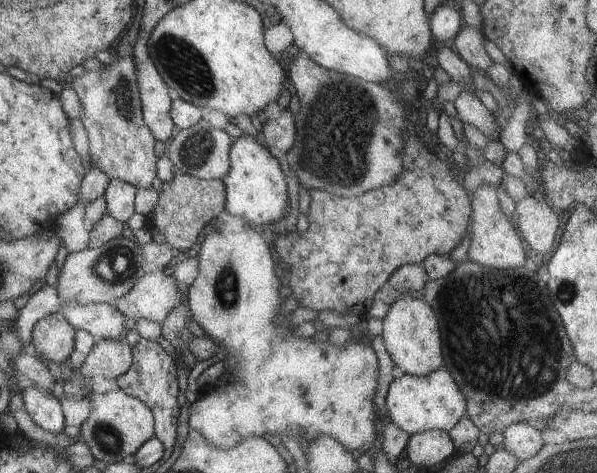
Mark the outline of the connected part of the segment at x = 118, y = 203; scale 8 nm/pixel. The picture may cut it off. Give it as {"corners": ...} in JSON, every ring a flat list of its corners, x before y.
{"corners":[[110,180,104,193,107,214,117,222,127,223,136,212,134,208,136,192,131,184,127,184,123,180]]}

